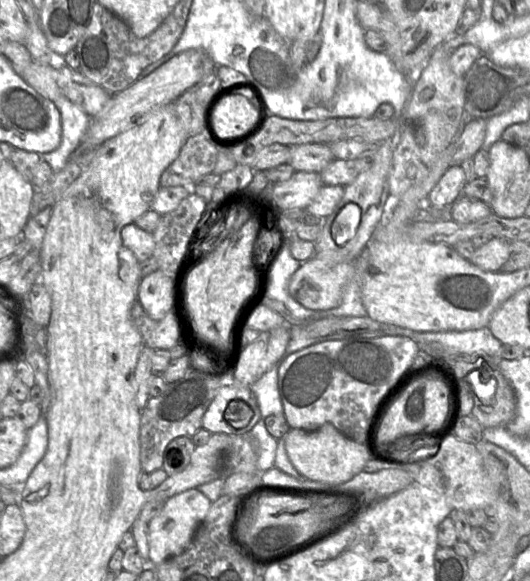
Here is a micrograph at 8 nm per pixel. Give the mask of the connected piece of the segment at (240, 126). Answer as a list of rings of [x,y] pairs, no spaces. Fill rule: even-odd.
[[[234,94],[220,97],[209,114],[215,134],[228,138],[246,132],[257,120],[257,108],[246,95]]]

